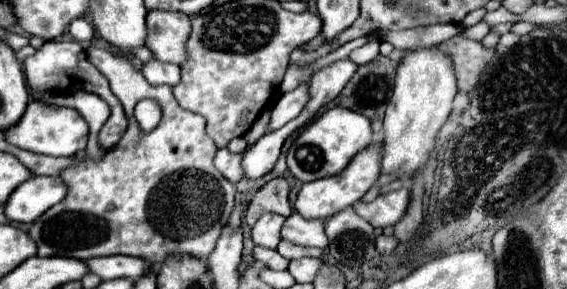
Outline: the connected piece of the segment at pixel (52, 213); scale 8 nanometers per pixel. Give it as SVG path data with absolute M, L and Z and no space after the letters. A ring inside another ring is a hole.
M88 48L88 60L98 66L98 70L110 80L114 96L120 100L124 112L128 114L128 130L118 144L106 150L100 160L92 160L86 152L76 152L76 156L86 156L78 168L66 168L62 172L64 182L68 184L68 196L58 204L46 210L30 228L28 236L38 246L38 256L66 256L88 260L94 256L112 256L128 254L138 258L148 258L154 266L160 266L168 254L186 252L198 258L208 258L216 246L222 226L228 222L230 212L236 200L236 186L230 184L212 164L216 154L216 144L206 136L206 120L190 110L180 108L170 86L152 86L148 84L134 64L120 54L108 50ZM144 100L156 100L162 108L160 124L144 134L134 120L134 106Z

